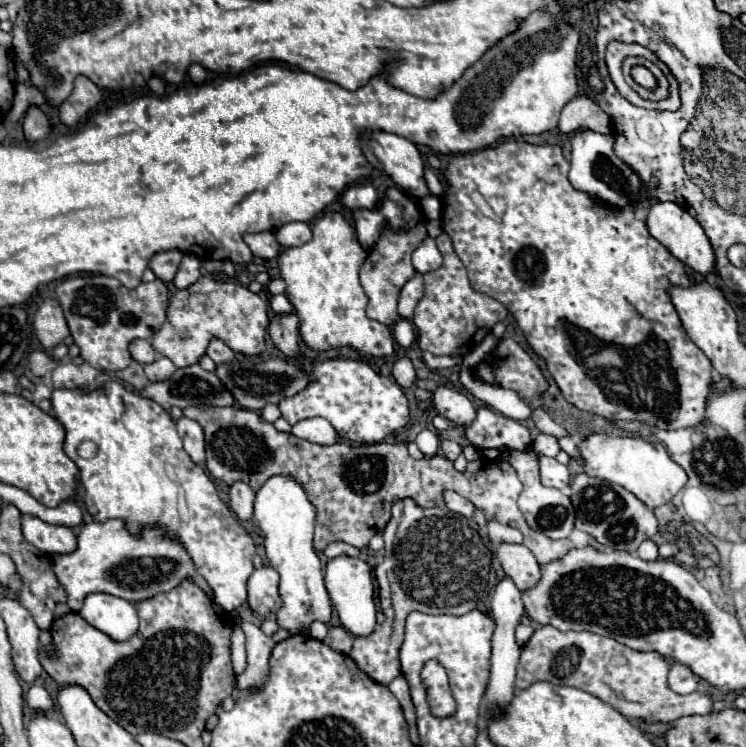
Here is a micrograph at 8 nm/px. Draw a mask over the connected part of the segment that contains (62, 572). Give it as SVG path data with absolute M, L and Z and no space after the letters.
M110 519L104 523L84 523L78 531L76 551L52 555L52 571L64 587L68 595L66 605L72 611L80 611L86 595L90 593L110 593L126 601L138 603L154 597L156 593L170 591L186 577L190 577L196 585L210 593L210 585L200 579L200 575L194 571L192 561L182 549L182 545L166 537L164 531L158 527L148 527L142 537L136 539L124 529L122 519Z

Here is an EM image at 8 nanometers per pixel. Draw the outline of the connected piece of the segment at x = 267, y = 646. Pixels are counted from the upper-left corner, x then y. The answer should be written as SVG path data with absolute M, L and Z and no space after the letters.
M238 611L230 613L234 619L238 619L238 627L246 633L246 653L248 653L248 669L236 677L238 689L242 691L258 691L268 677L270 671L270 655L274 649L274 639L264 635L260 627L248 623L238 615Z

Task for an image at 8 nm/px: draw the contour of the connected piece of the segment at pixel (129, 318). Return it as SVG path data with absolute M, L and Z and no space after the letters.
M78 275L78 277L68 277L68 279L60 281L56 285L56 297L58 297L62 311L64 311L64 317L68 321L70 335L74 337L74 343L80 347L80 357L98 371L126 369L132 363L128 343L136 337L138 339L150 339L160 329L160 325L164 323L166 307L168 307L168 287L160 279L156 279L152 283L140 283L136 289L126 289L114 277Z

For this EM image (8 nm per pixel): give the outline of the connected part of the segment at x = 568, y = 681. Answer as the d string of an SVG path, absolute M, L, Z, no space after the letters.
M544 625L534 631L530 641L522 647L516 687L526 689L536 681L552 681L554 685L570 685L584 689L608 705L616 707L630 721L664 721L672 723L684 715L704 715L712 711L712 699L706 693L678 695L668 687L668 661L656 653L640 653L620 645L612 637L600 637L588 631L558 631L552 625Z

